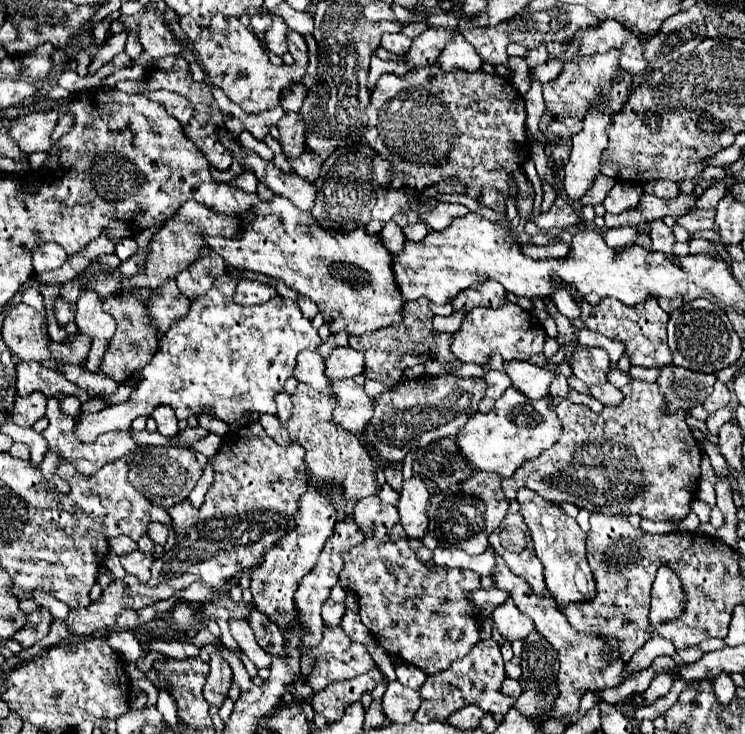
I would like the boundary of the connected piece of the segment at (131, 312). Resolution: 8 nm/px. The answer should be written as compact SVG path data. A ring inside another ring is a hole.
M131 296L131 298L107 298L105 300L105 310L109 314L115 316L117 320L117 336L119 336L119 342L123 340L123 350L119 352L119 348L113 346L113 338L109 342L109 348L107 348L107 354L105 354L105 362L103 362L103 372L113 378L115 382L125 382L135 370L143 368L145 364L149 364L149 360L155 356L157 352L157 346L159 346L159 338L157 338L157 332L155 328L151 328L151 322L149 322L149 314L147 314L147 306L143 302L139 302L139 298Z

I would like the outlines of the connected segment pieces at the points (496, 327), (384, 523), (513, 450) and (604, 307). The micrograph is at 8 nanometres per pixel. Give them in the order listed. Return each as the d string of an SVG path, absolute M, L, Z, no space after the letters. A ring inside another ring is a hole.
M507 302L499 310L491 308L475 308L465 314L461 328L453 334L451 340L451 352L455 354L457 360L461 362L471 362L471 364L485 364L493 354L501 354L505 362L511 360L529 360L535 354L543 352L545 344L545 328L533 316L531 312L523 310L519 304Z
M367 496L357 500L353 508L353 518L363 526L367 534L365 542L343 554L343 570L339 574L339 584L351 588L359 596L361 622L375 634L377 642L395 658L421 668L427 676L433 676L451 666L453 660L467 656L467 652L477 644L479 638L479 610L469 600L473 590L481 588L481 574L471 570L459 570L449 566L437 566L419 562L415 552L409 548L409 538L399 522L397 506L383 502L379 496Z
M515 386L507 388L503 398L495 402L493 410L487 414L473 414L469 422L457 434L457 444L467 462L477 470L497 472L501 476L511 476L523 460L539 456L543 450L553 446L553 438L559 436L559 418L555 414L555 398L543 396L531 400L525 394L519 394Z
M647 298L635 306L623 306L623 302L601 300L597 306L587 304L585 300L579 302L581 306L581 320L587 324L589 330L599 332L611 340L623 340L627 346L627 354L631 364L639 366L669 366L671 364L671 350L667 344L667 322L669 314L663 312L655 298Z

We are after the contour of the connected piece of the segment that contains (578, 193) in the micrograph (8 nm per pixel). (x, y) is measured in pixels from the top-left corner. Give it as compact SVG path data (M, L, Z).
M595 102L595 106L587 110L587 118L583 118L583 130L571 138L573 150L567 166L563 166L563 184L573 202L587 192L599 174L599 158L607 148L607 126L611 126L611 118L613 114L605 114Z

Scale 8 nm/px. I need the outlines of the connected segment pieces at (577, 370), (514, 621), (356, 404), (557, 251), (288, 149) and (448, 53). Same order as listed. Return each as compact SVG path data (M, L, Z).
M579 348L571 358L571 368L581 382L591 386L607 382L611 362L603 348Z
M505 600L493 614L491 614L497 630L501 632L501 636L505 636L509 642L513 640L523 640L529 632L535 630L535 624L531 622L531 618L527 618L523 612L519 612L519 608L515 606L515 602Z
M335 380L333 392L333 396L337 398L333 422L341 424L353 434L361 434L363 430L367 430L367 422L371 420L375 400L369 398L365 390L353 380Z
M555 242L555 244L547 244L547 246L529 244L525 248L525 254L531 258L563 258L565 254L569 254L569 244L565 244L565 242Z
M287 112L277 128L281 132L283 152L289 156L299 156L305 146L305 130L307 130L307 126L303 126L301 112Z
M455 32L455 38L451 38L451 42L445 46L441 56L437 58L437 64L445 72L451 72L457 68L467 72L479 72L483 60L475 52L475 48L459 32Z

